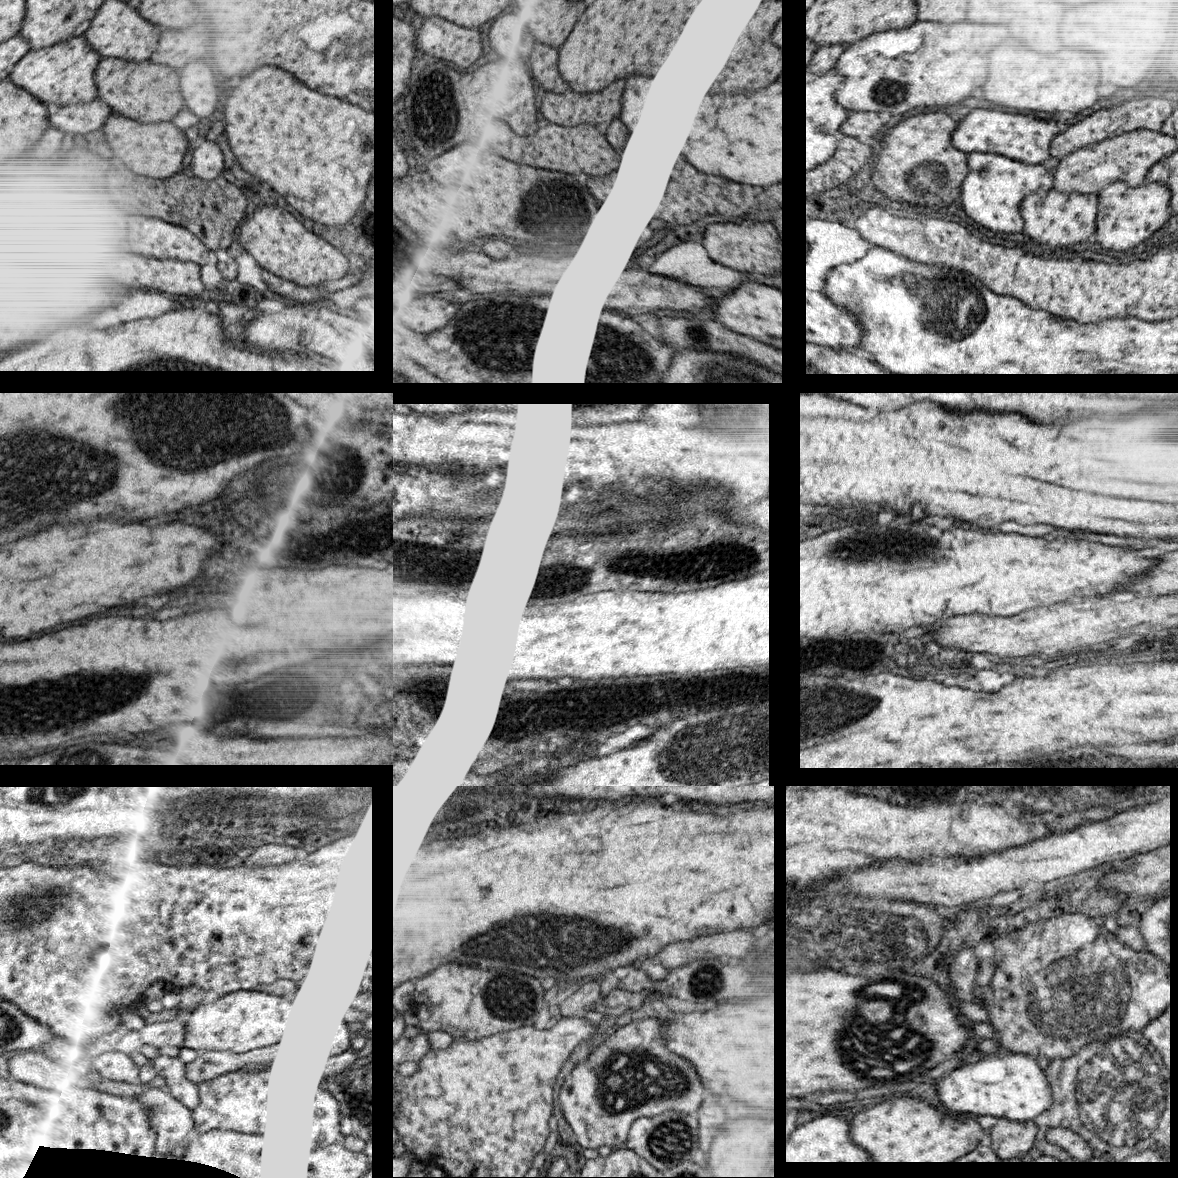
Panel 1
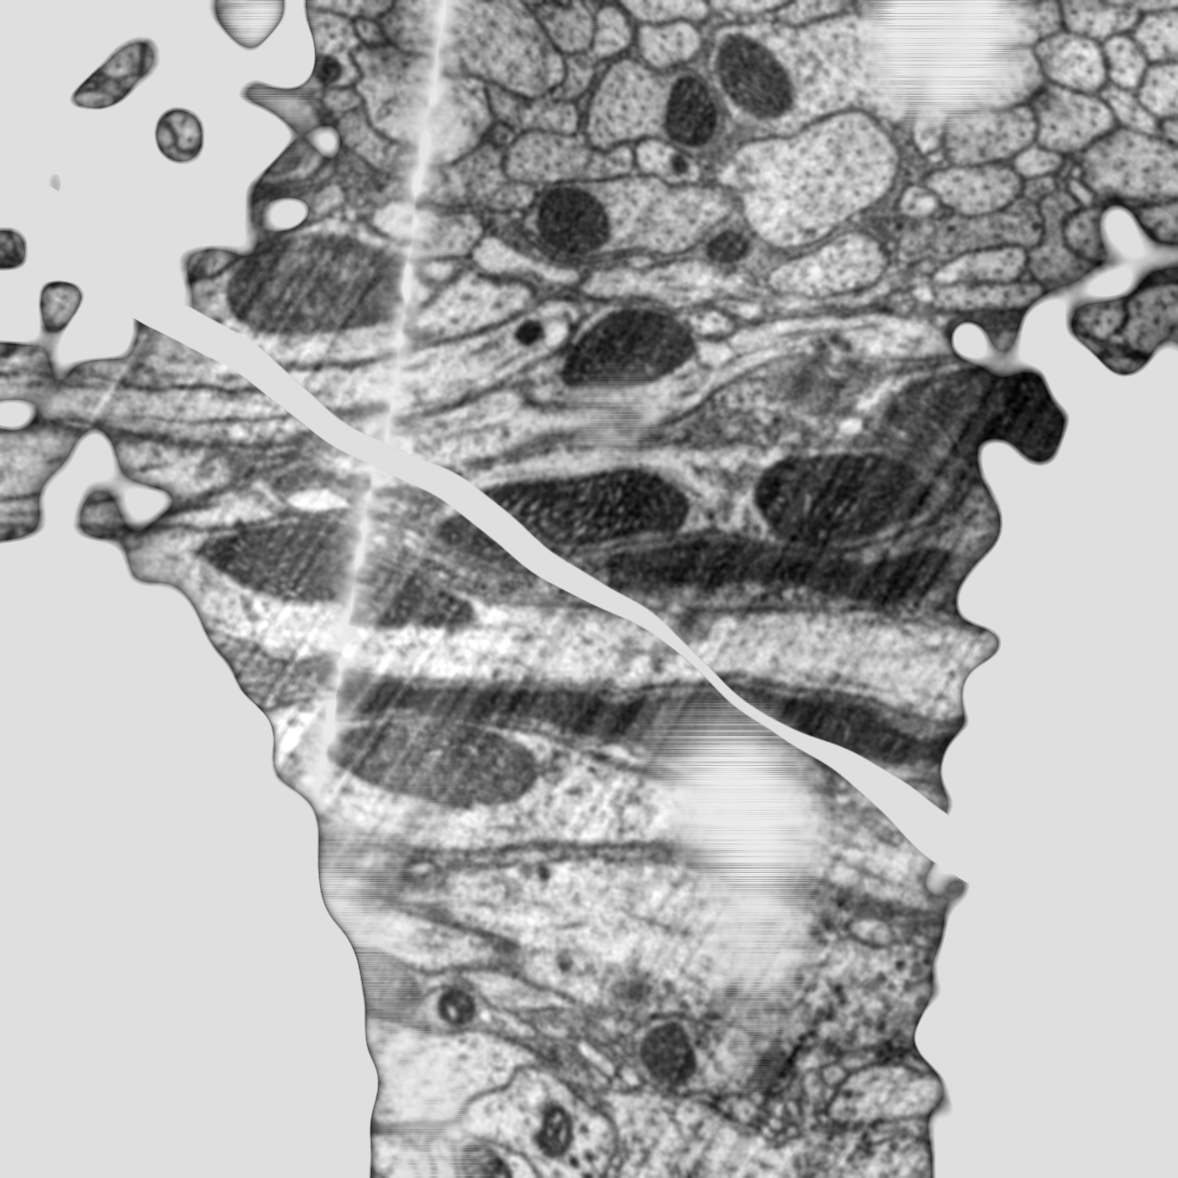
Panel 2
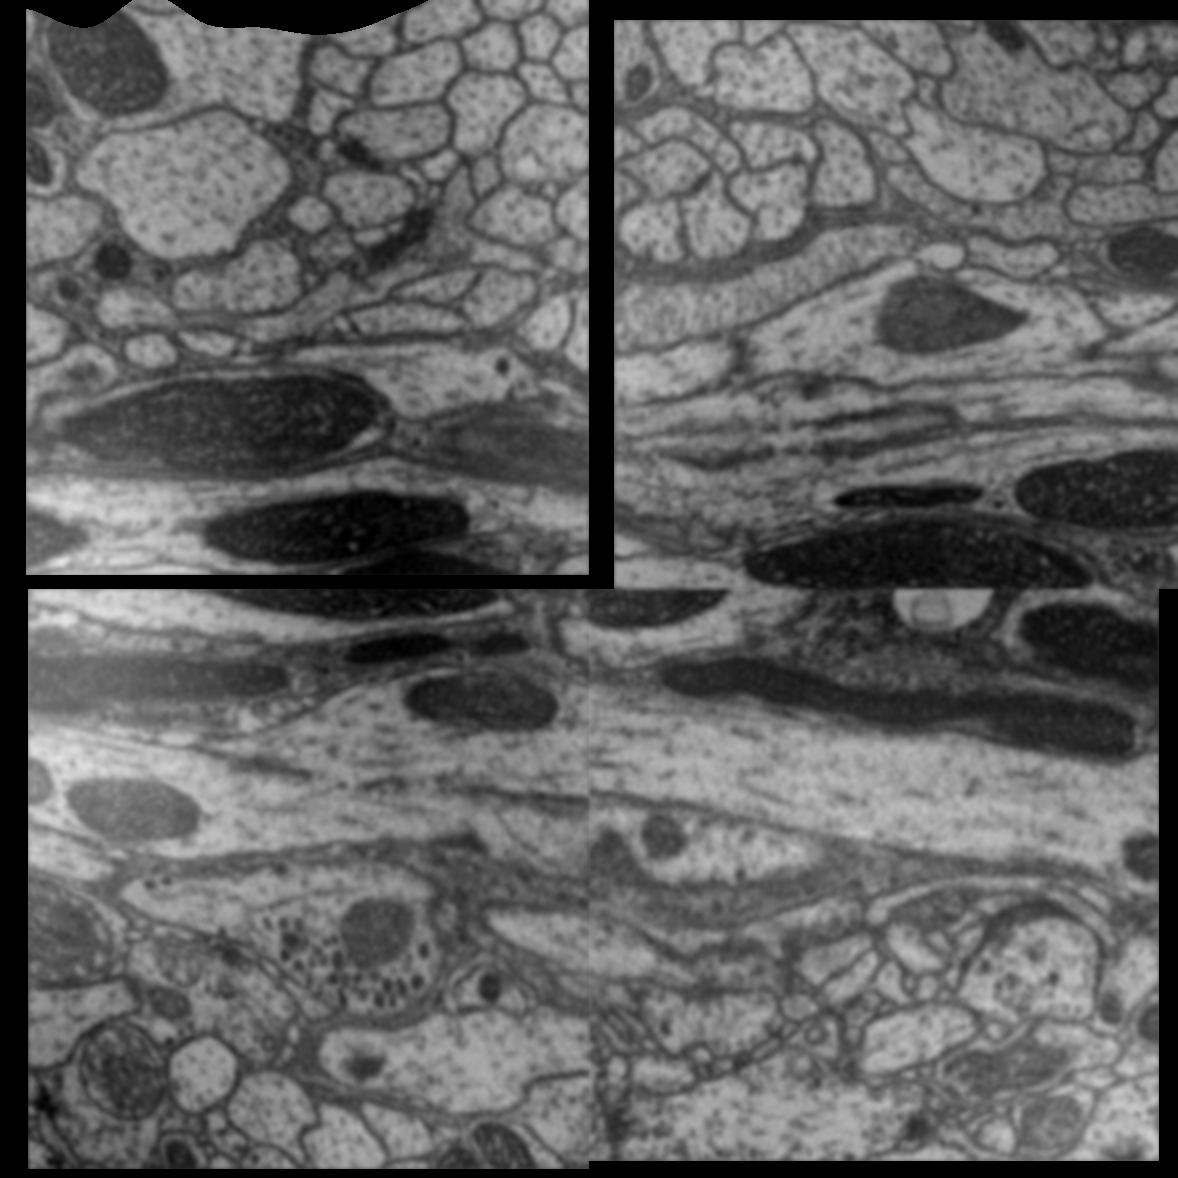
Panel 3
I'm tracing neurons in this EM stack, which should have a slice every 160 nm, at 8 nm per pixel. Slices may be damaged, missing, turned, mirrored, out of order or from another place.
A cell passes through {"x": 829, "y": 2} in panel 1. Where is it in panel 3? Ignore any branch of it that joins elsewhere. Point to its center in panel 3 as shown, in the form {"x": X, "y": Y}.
{"x": 917, "y": 43}

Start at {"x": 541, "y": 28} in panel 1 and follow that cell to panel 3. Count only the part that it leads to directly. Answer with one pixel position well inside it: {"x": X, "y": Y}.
{"x": 1134, "y": 91}

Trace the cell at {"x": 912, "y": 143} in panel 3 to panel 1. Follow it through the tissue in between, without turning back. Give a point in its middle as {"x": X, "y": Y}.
{"x": 744, "y": 139}

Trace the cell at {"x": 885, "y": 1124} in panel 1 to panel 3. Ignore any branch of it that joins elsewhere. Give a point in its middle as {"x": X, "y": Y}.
{"x": 272, "y": 1107}

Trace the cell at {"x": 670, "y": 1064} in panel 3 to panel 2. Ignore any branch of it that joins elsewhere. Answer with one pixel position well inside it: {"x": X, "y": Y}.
{"x": 738, "y": 1108}

